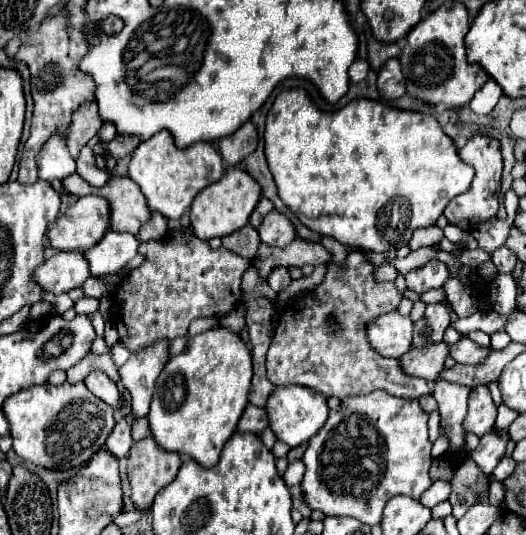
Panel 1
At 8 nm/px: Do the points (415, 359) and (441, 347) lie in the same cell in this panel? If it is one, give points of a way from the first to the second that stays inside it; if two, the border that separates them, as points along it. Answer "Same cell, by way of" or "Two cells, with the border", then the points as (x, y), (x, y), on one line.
Same cell, by way of (429, 357)

